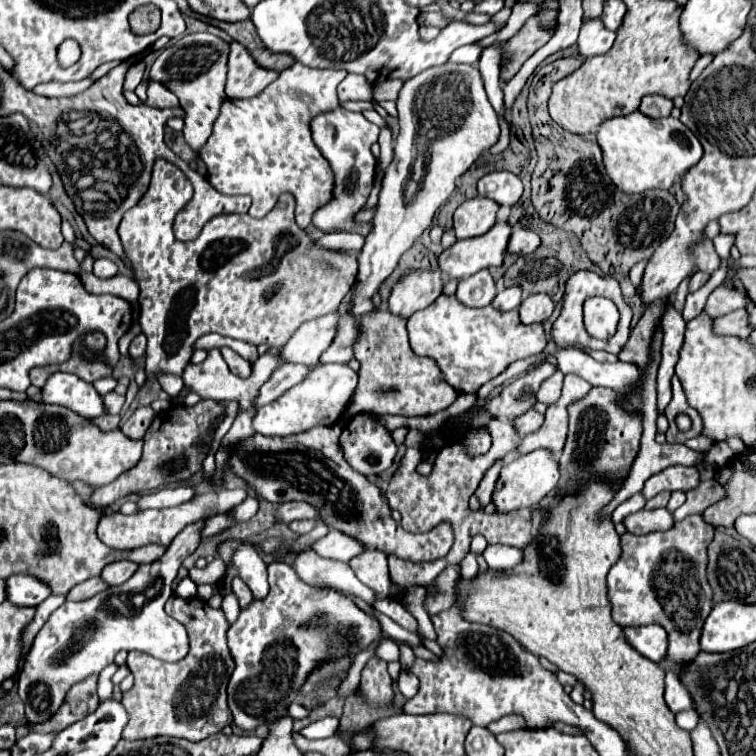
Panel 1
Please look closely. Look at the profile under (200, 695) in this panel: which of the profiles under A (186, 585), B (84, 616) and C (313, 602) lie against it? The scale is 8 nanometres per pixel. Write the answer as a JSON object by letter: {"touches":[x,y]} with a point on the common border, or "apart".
{"A":{"touches":[184,597]},"B":{"touches":[186,633]},"C":{"touches":[231,673]}}

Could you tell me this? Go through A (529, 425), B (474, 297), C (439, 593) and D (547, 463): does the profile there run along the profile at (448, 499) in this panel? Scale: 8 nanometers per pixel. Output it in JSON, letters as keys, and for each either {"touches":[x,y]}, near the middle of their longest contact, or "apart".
{"A":{"touches":[514,429]},"B":"apart","C":{"touches":[441,571]},"D":{"touches":[502,513]}}

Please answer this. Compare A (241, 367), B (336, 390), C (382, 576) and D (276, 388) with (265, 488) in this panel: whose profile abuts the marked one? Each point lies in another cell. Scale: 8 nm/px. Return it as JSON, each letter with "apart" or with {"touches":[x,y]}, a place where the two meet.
{"A":"apart","B":{"touches":[298,432]},"C":{"touches":[377,550]},"D":"apart"}

